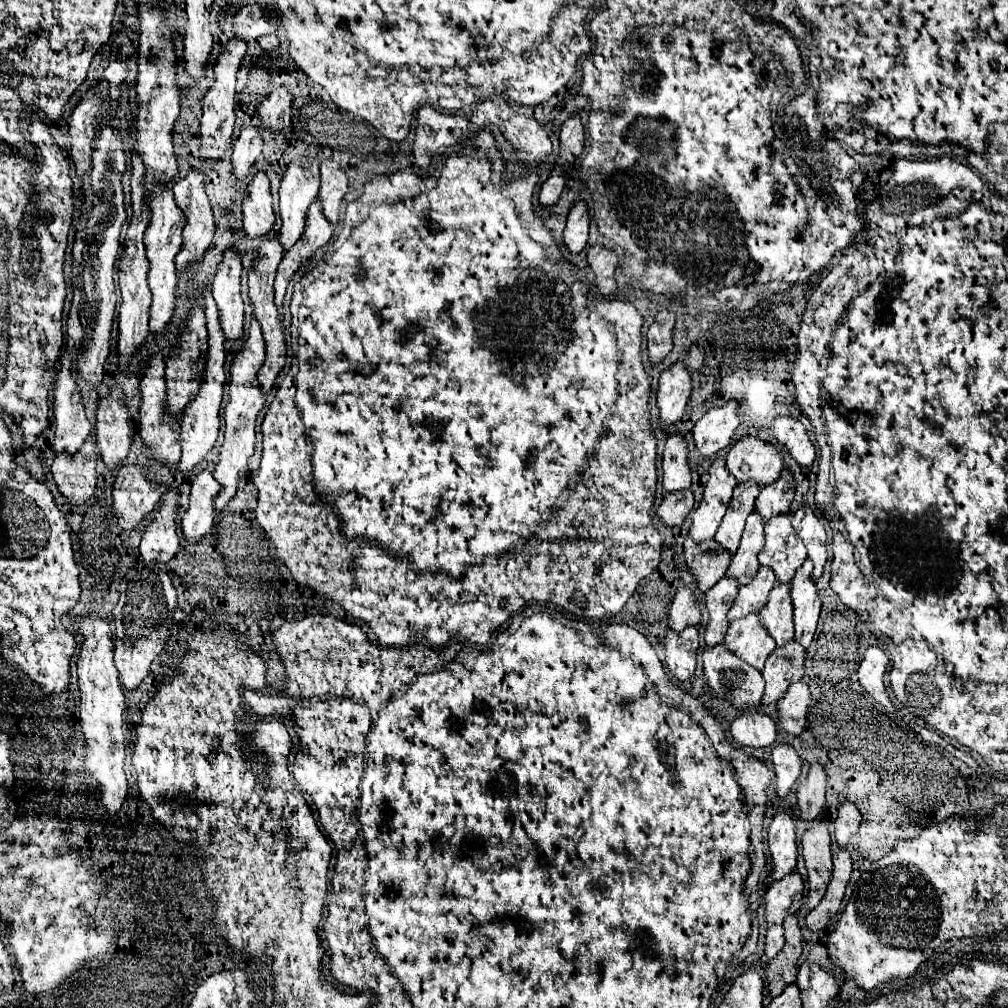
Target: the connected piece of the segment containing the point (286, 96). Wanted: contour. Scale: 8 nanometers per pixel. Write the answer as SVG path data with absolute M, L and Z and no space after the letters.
M284 85L276 87L258 107L262 125L270 131L282 131L290 125L292 119L292 95Z

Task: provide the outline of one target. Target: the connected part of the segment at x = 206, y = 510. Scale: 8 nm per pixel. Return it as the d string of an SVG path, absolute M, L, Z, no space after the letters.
M202 469L192 479L190 505L182 517L182 533L188 541L200 541L214 523L216 507L214 499L220 493L220 483L214 479L210 469Z

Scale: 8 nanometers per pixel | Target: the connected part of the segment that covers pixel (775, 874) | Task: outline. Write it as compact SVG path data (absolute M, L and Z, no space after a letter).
M788 807L780 813L774 815L770 827L768 827L768 847L770 847L770 855L772 855L772 879L766 879L766 883L770 881L778 881L784 875L792 873L796 867L796 857L798 857L798 845L796 845L796 815L794 811Z

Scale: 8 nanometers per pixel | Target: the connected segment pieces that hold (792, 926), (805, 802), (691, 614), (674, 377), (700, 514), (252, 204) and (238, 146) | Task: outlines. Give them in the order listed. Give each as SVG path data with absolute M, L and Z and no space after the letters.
M788 915L784 919L784 949L768 963L766 969L766 983L772 997L780 995L784 987L796 981L798 973L798 957L802 953L802 931L798 925L798 915Z
M812 763L808 777L806 777L806 787L798 787L798 807L800 807L800 817L804 819L814 819L820 815L826 799L826 785L828 785L828 775L822 763Z
M682 585L672 601L670 607L670 629L672 631L682 631L688 625L700 623L700 609L698 609L698 599L694 597L690 585Z
M678 361L670 369L662 371L656 393L660 423L674 425L676 421L680 421L690 393L692 393L692 379L684 363Z
M718 457L708 469L708 483L704 487L702 503L692 513L690 537L694 541L706 541L714 537L736 485L738 481L726 469L724 457Z
M256 171L252 181L246 187L244 203L244 233L248 237L262 237L274 225L274 209L272 209L272 193L270 179L264 171Z
M248 125L242 129L240 137L236 139L234 147L232 147L232 173L240 179L244 179L250 171L250 167L256 163L258 155L262 153L262 137L260 137L260 131L258 127L254 125Z

